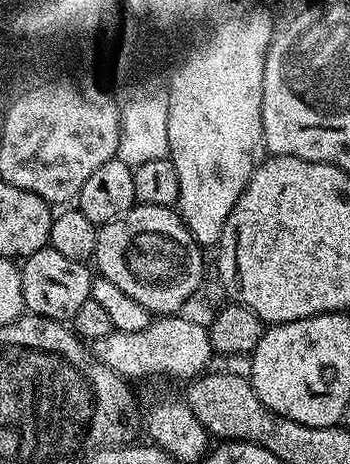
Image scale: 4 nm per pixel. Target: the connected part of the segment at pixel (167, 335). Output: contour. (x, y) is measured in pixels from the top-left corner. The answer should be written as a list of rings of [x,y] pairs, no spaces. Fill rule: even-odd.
[[[154,317],[147,328],[142,328],[139,332],[112,330],[107,336],[99,336],[91,343],[93,355],[126,380],[147,374],[170,374],[173,378],[192,379],[208,367],[205,365],[208,364],[209,357],[214,357],[215,351],[208,329],[189,318],[181,317]]]

